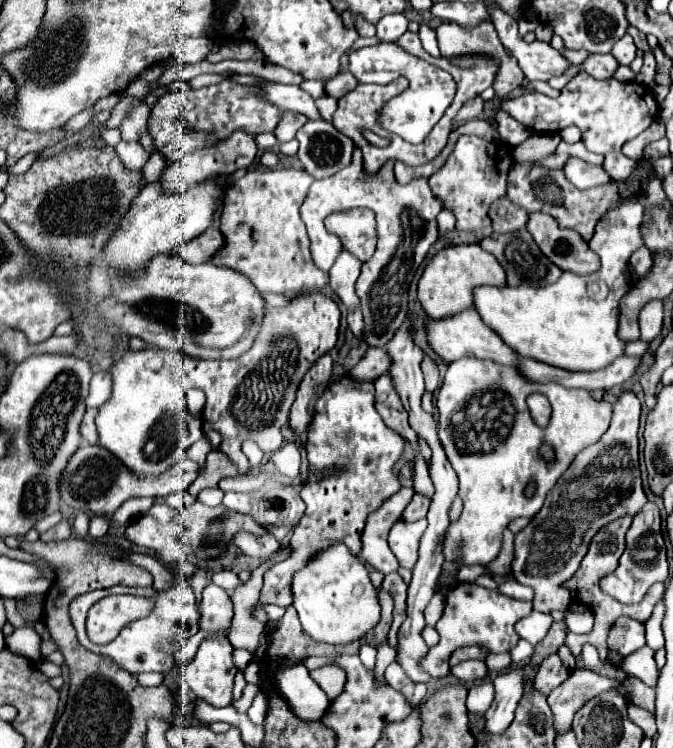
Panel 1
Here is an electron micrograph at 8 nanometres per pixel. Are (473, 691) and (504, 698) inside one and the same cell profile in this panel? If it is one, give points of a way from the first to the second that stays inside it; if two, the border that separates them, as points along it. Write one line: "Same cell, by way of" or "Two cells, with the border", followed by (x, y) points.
Two cells, with the border (485, 715), (485, 713), (488, 711), (488, 708), (490, 707), (490, 704), (492, 703), (492, 700), (494, 699), (495, 694), (494, 685), (491, 680)

